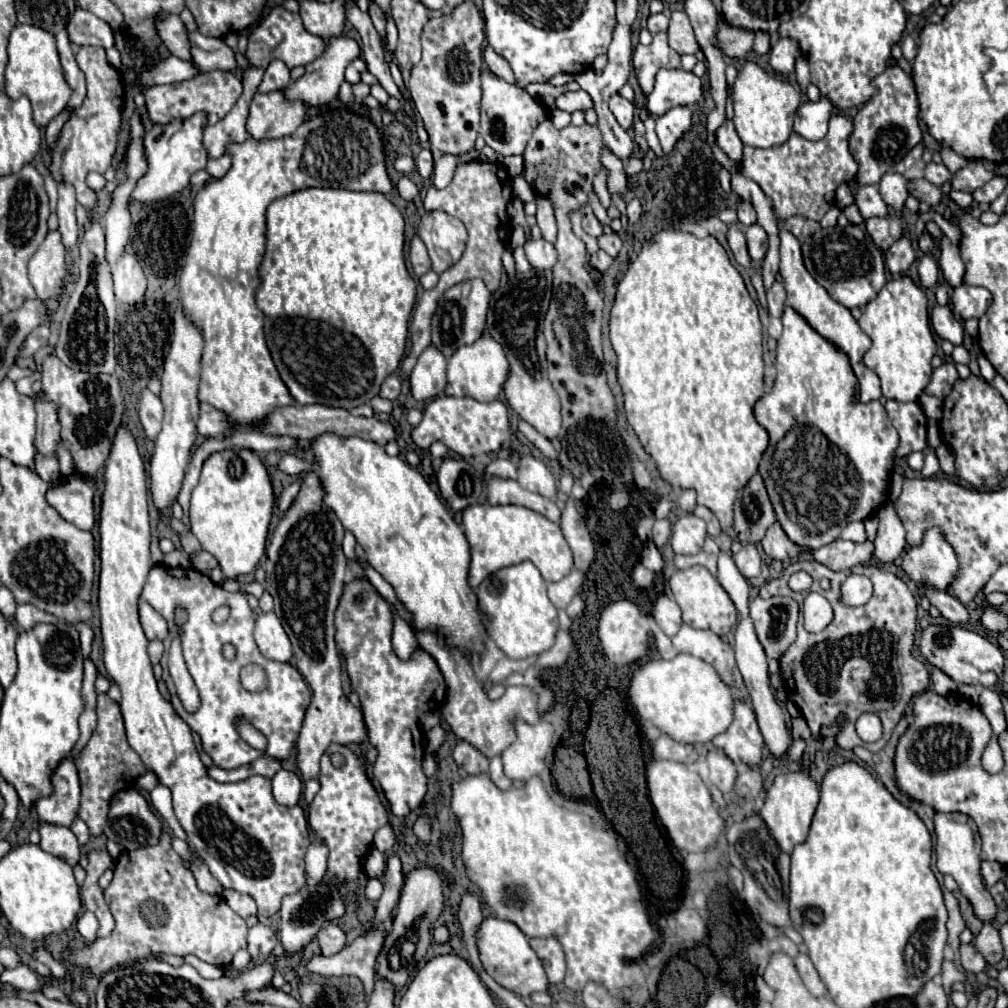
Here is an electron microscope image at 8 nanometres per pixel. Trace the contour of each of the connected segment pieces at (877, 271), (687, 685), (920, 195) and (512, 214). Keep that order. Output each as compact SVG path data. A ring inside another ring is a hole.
M836 225L818 231L802 245L802 255L810 275L828 291L828 295L834 301L848 309L852 307L862 309L868 301L872 301L878 295L878 291L886 283L884 255L858 225L848 227Z
M680 653L674 659L650 659L640 665L628 685L628 699L642 721L650 721L678 743L708 743L732 721L734 697L708 663Z
M926 179L910 181L910 191L918 201L924 201L928 205L938 205L942 201L942 191L936 185L928 183Z
M512 196L512 199L507 205L508 215L513 225L521 225L526 231L526 239L530 241L530 225L526 221L526 215L524 212L524 204L520 203L520 200L516 196Z

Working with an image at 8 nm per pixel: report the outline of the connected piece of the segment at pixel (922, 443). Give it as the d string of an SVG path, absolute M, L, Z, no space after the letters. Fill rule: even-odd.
M886 401L888 417L892 425L900 433L900 443L894 451L894 459L904 459L912 451L924 451L926 445L926 415L918 401L902 403L902 401Z

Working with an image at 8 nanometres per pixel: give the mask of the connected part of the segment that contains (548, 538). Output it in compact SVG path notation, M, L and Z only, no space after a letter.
M472 505L468 509L464 509L464 517L462 517L462 525L464 525L464 533L466 539L470 543L470 569L468 569L468 585L474 591L490 573L502 569L502 567L510 567L522 561L532 561L542 577L546 581L560 581L562 577L566 577L572 571L572 551L560 531L560 525L548 521L544 515L530 511L526 507L518 507L518 505Z

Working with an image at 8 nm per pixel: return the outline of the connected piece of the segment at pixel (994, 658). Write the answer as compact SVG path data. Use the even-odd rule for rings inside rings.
M930 625L928 629L924 629L922 641L920 641L920 651L932 665L942 669L956 683L968 683L968 685L980 683L984 687L994 687L1004 671L1000 647L992 645L986 637L982 637L974 631L968 631L964 627L958 627L958 625L956 627Z

